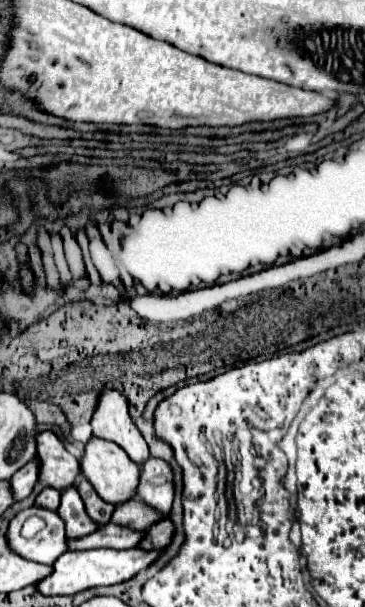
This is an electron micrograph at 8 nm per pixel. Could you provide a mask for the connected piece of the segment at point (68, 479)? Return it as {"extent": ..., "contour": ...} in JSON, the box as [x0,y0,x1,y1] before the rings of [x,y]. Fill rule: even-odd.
{"extent":[36,432,80,490],"contour":[[[40,432],[36,434],[38,440],[38,462],[42,468],[38,470],[40,482],[50,488],[64,490],[74,484],[76,474],[80,472],[80,462],[64,450],[60,438],[54,432]]]}

